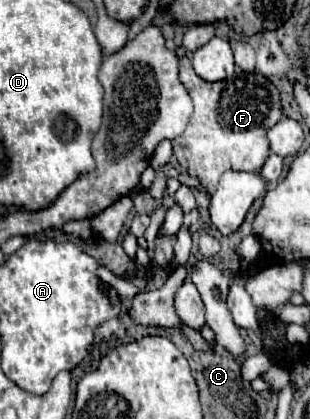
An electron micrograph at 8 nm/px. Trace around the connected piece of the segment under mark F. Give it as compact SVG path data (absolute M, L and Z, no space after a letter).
M188 57L180 59L180 81L194 101L194 113L180 137L172 141L178 163L214 193L224 171L258 173L270 155L266 131L284 119L278 87L260 73L240 73L226 81L208 83L198 77Z

